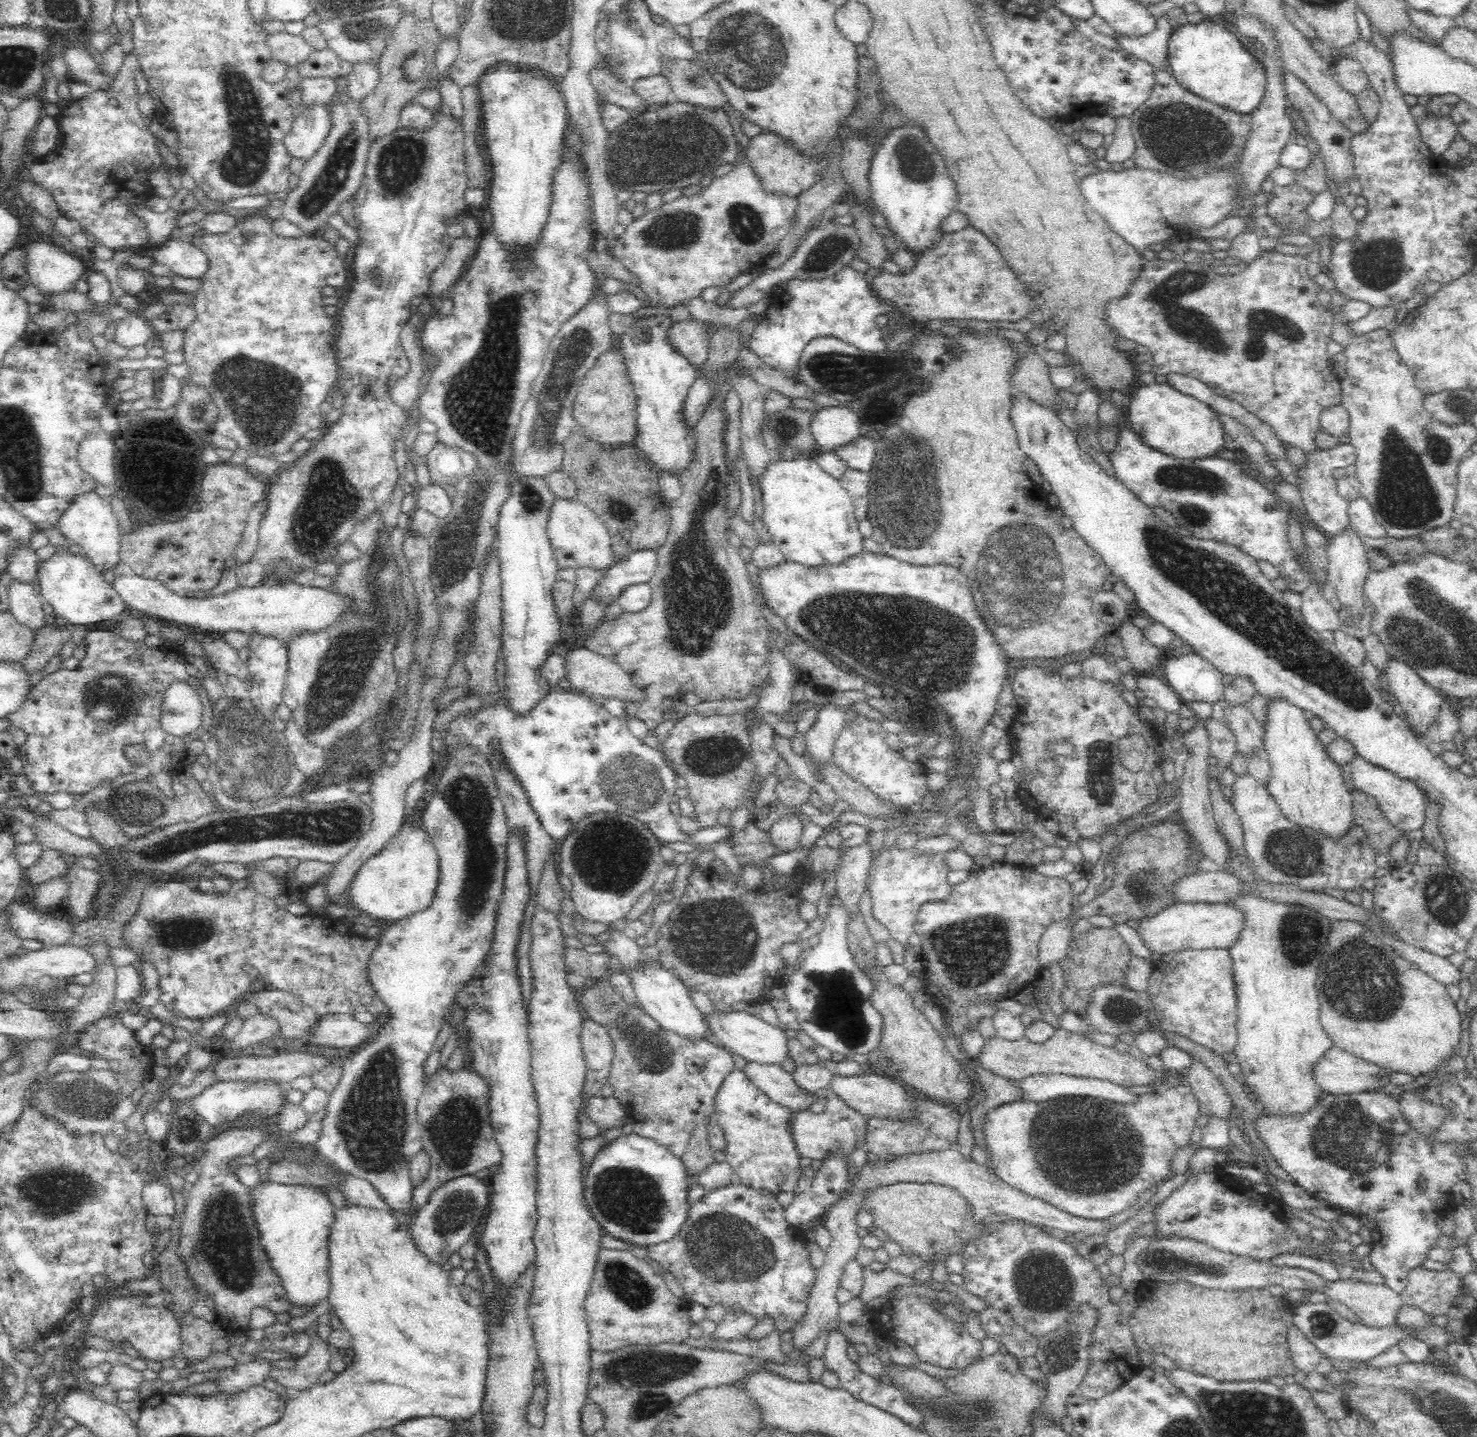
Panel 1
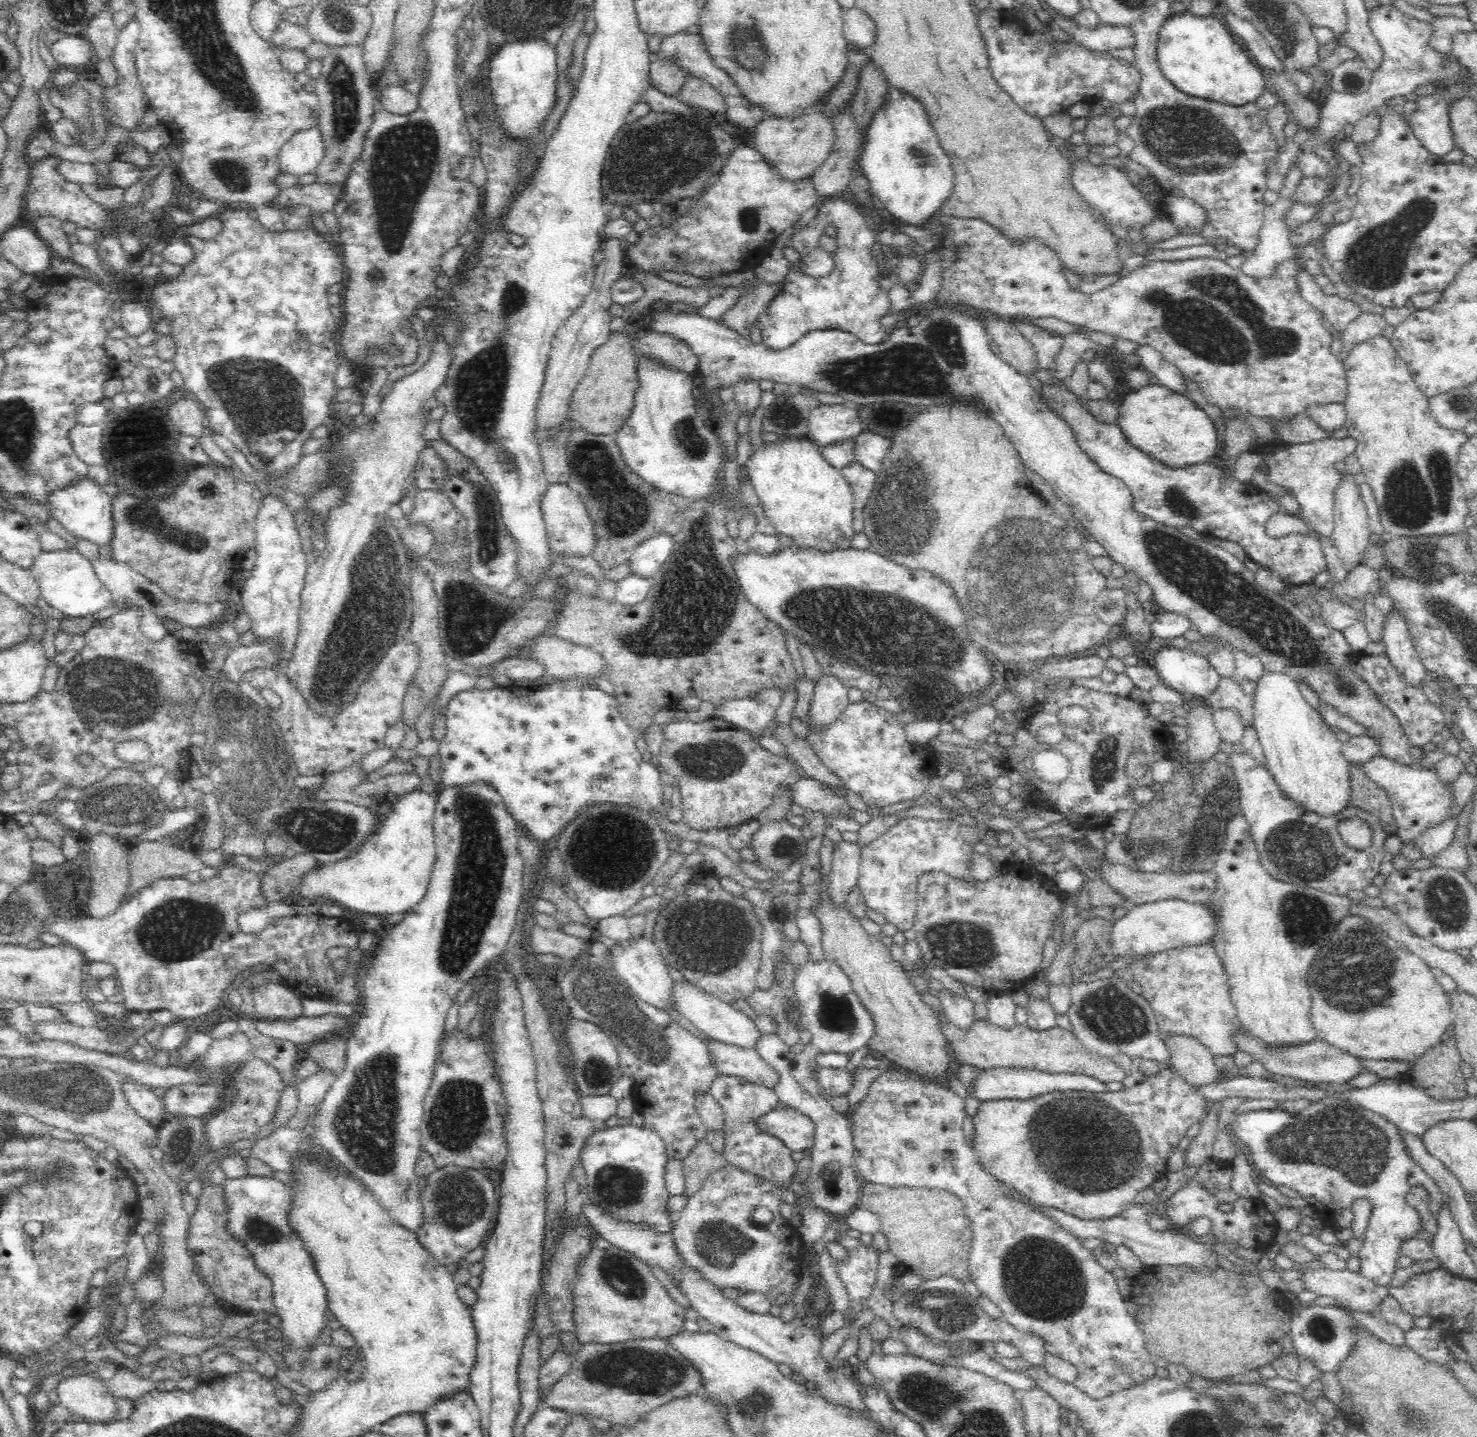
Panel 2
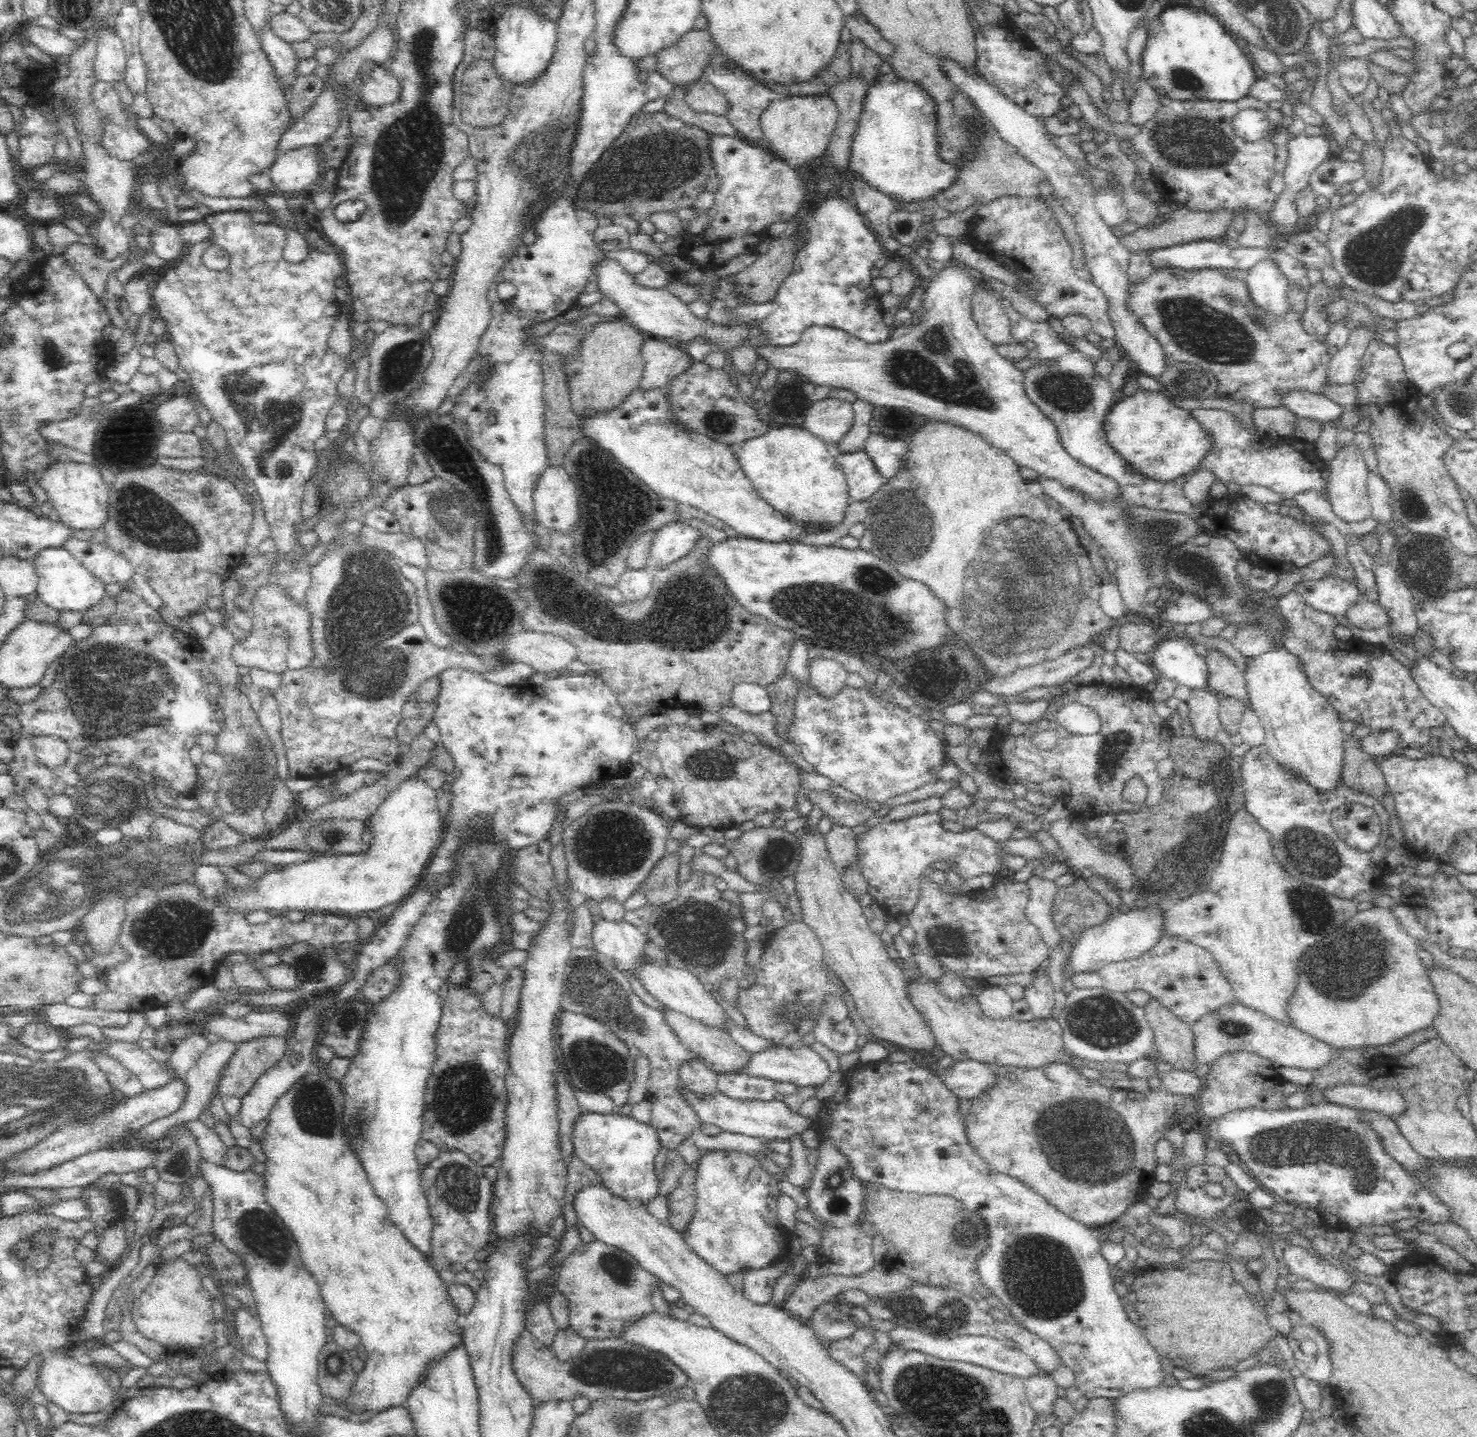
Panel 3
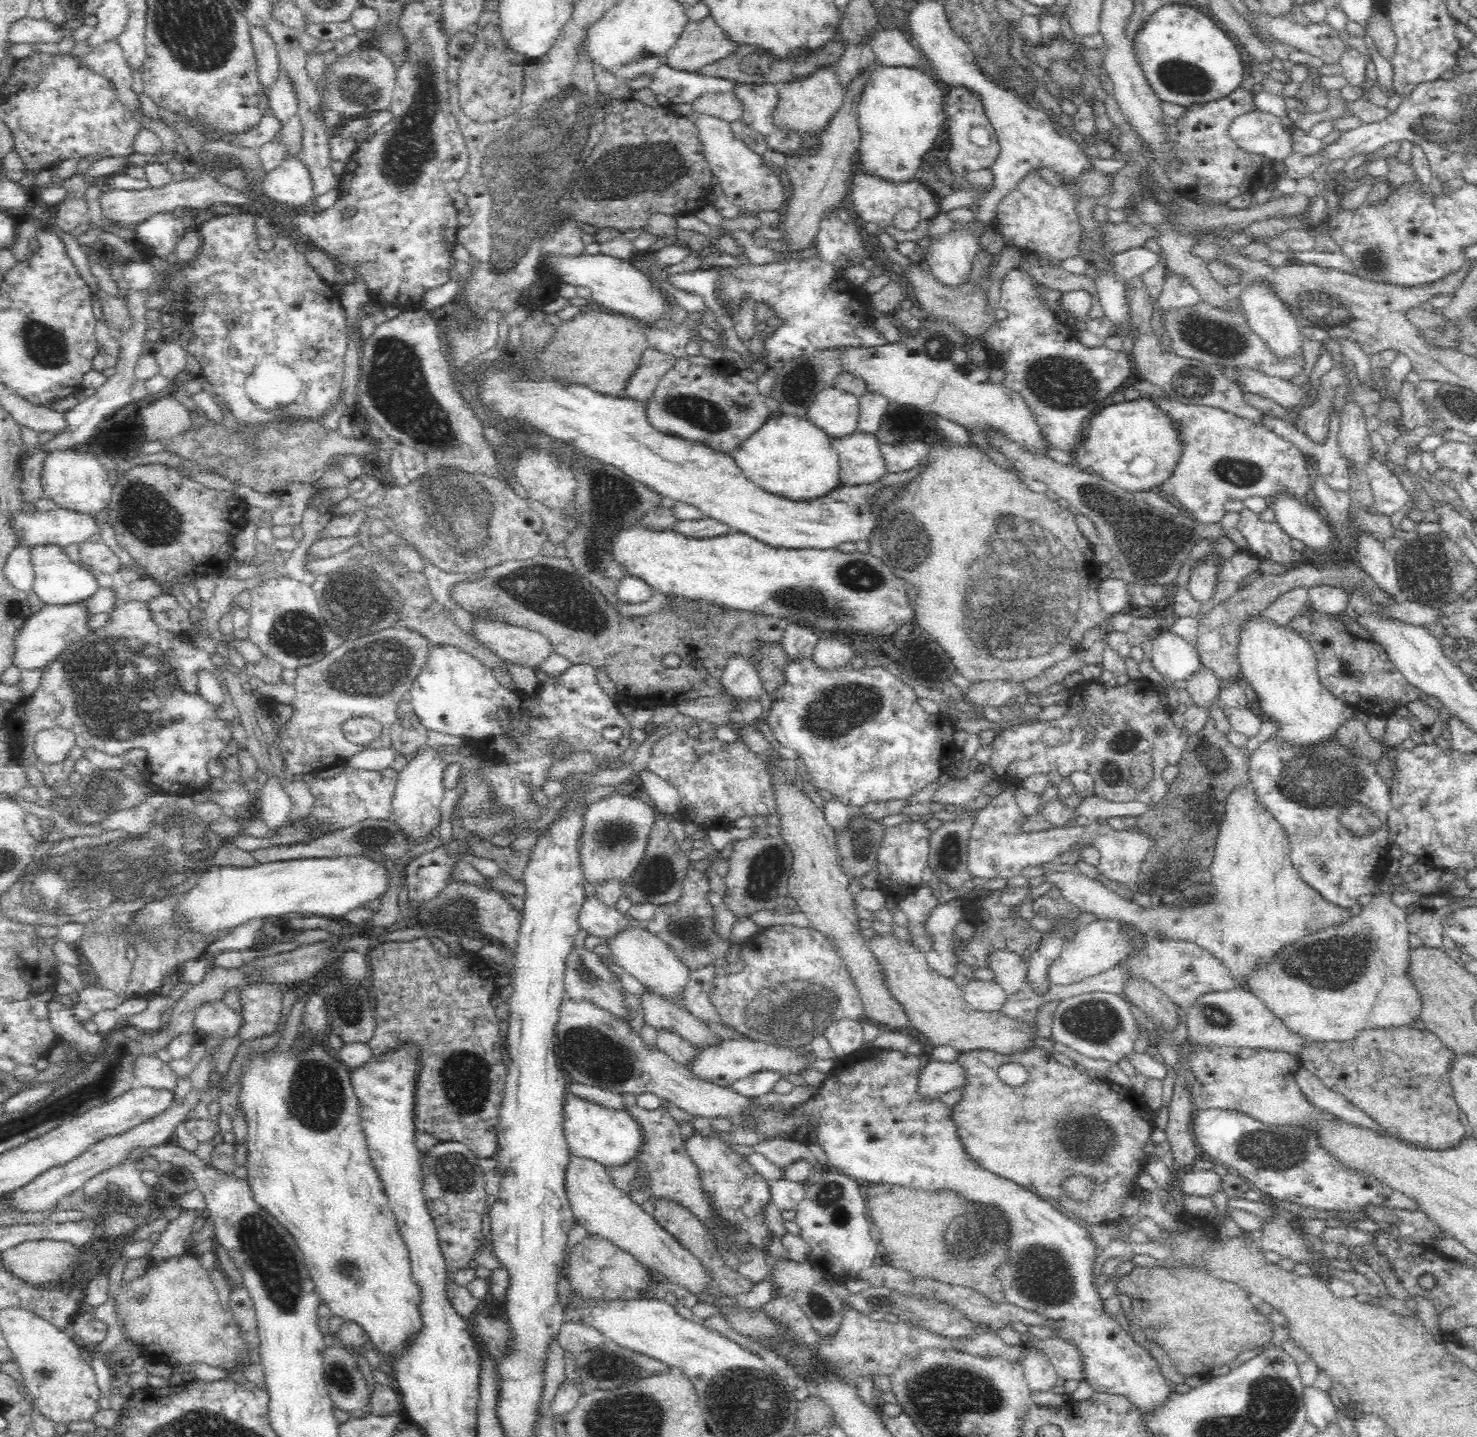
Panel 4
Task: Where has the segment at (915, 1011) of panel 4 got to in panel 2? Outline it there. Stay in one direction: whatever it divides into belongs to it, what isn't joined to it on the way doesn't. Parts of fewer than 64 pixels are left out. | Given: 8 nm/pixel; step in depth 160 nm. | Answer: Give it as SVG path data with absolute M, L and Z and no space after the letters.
M937 1013L942 1033L950 1046L952 1057L958 1065L969 1064L981 1070L992 1068L1031 1068L1048 1072L1067 1072L1070 1074L1085 1074L1100 1082L1122 1082L1130 1076L1130 1069L1122 1069L1113 1059L1106 1055L1090 1051L1081 1043L1072 1031L1058 1026L1036 1032L1025 1024L1017 1025L1012 1030L998 1028L987 1019L976 1020L974 1026L964 1032L947 1021L943 1013Z

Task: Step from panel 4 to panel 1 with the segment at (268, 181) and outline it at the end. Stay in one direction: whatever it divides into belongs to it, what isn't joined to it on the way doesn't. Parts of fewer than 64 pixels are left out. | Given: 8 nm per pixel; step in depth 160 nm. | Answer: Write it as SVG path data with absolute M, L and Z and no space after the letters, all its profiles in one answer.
M308 103L293 122L285 147L293 158L310 160L324 144L332 128L332 109L328 103Z

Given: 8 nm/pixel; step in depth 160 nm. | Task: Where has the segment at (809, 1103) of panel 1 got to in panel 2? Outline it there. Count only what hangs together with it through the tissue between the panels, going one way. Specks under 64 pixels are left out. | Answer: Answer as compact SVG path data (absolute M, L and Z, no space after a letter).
M708 1039L706 1045L710 1047L710 1055L716 1059L719 1073L739 1076L773 1091L778 1086L778 1071L755 1050L730 1046L713 1039Z

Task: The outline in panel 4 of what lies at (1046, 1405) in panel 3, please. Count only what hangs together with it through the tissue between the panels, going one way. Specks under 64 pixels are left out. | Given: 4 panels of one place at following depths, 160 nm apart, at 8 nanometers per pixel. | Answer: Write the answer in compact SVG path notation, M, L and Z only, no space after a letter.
M1026 1349L1026 1358L1020 1365L1023 1368L1025 1382L1031 1392L1052 1391L1052 1388L1056 1386L1058 1377L1054 1367L1038 1351Z

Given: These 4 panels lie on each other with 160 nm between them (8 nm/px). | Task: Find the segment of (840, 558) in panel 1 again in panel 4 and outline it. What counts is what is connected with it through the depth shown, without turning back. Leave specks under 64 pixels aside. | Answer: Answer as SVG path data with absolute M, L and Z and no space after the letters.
M782 414L771 416L762 429L750 436L749 440L742 442L731 453L746 478L756 487L793 502L813 502L830 497L832 492L842 485L839 456L832 449L831 442L832 440L826 433L822 433L820 428L814 427L807 418Z

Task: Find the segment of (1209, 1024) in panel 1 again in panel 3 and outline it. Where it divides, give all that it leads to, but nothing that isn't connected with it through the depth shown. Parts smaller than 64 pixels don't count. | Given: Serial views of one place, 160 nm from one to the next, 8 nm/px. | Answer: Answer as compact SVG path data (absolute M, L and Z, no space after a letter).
M1165 933L1160 942L1150 948L1148 952L1139 957L1124 960L1122 962L1111 962L1103 968L1093 972L1077 972L1073 977L1075 988L1096 988L1102 986L1107 990L1128 992L1130 990L1145 990L1151 998L1157 1000L1160 1006L1174 1015L1180 1022L1194 1026L1202 1017L1210 1015L1210 1012L1220 1011L1222 1008L1234 1004L1235 996L1228 980L1222 975L1214 955L1210 951L1191 943L1182 937Z

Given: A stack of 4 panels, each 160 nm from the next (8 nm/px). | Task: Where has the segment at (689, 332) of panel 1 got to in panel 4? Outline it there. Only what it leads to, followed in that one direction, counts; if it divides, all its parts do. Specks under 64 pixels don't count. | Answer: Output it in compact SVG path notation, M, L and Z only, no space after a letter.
M648 347L644 350L638 371L631 376L626 386L624 397L649 401L654 397L657 385L663 376L674 368L679 358Z

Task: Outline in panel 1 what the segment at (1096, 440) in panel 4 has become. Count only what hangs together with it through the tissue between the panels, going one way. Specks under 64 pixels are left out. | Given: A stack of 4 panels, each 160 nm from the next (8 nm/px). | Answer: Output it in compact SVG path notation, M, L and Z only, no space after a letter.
M1165 384L1139 385L1127 409L1131 429L1147 446L1179 459L1215 456L1224 449L1224 428L1208 404Z

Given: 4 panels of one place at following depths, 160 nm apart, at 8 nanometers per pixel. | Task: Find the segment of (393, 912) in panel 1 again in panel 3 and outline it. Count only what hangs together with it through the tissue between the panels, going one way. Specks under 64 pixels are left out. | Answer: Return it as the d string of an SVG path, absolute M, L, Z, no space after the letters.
M415 775L404 780L396 790L368 817L372 840L367 844L366 852L348 855L316 856L314 859L287 866L285 870L269 873L256 883L254 892L244 892L241 886L233 886L230 900L231 908L240 908L243 914L250 910L268 908L274 914L286 914L288 911L306 913L328 913L354 916L358 914L378 913L381 908L406 901L422 884L426 869L434 852L442 844L445 826L441 822L436 802L436 791Z

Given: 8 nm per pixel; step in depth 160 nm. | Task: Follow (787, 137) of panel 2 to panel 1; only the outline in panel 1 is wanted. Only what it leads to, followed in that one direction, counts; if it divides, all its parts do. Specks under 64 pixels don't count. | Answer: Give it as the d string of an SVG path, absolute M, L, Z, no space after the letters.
M761 131L760 134L750 139L745 153L746 160L750 162L750 169L754 171L760 186L771 195L791 196L797 198L802 192L812 188L817 182L815 174L822 170L823 164L818 161L800 155L789 144L783 143L782 139L771 132Z

